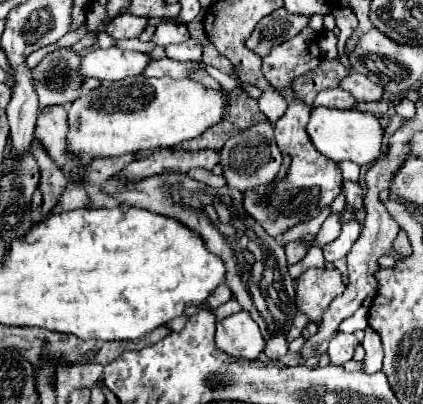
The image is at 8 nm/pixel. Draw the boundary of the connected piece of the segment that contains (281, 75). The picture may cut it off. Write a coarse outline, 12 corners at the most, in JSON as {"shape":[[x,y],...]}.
{"shape":[[304,27],[274,47],[262,73],[276,89],[322,59],[318,31]]}

